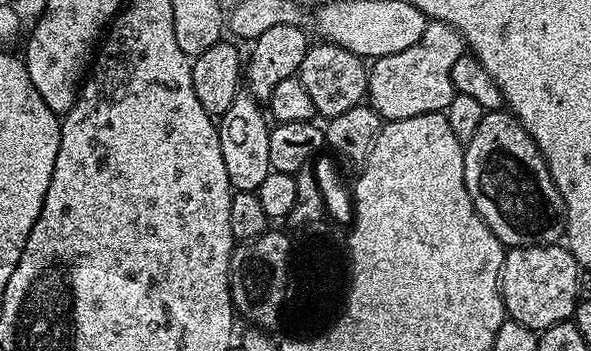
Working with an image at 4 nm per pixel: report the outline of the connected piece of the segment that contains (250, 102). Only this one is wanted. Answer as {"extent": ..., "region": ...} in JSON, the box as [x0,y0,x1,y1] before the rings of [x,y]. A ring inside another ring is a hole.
{"extent":[218,90,272,192],"region":[[[242,90],[234,98],[230,110],[226,110],[226,114],[218,117],[218,131],[222,146],[222,162],[226,162],[226,174],[230,178],[233,189],[237,192],[255,192],[258,186],[262,186],[266,174],[272,171],[270,166],[270,120],[261,101],[257,100],[251,92]]]}

